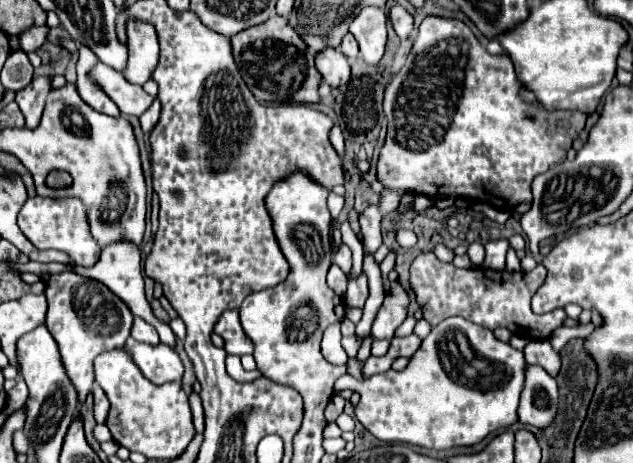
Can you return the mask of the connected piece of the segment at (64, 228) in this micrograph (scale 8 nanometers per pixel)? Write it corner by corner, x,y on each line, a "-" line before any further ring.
39,196
29,198
19,212
19,228
29,238
29,242
39,250
55,248
65,254
71,252
69,258
79,266
91,266
95,264
95,260
99,260
101,248
97,246
97,242
89,232
85,206
77,198
63,198
63,200
39,198

